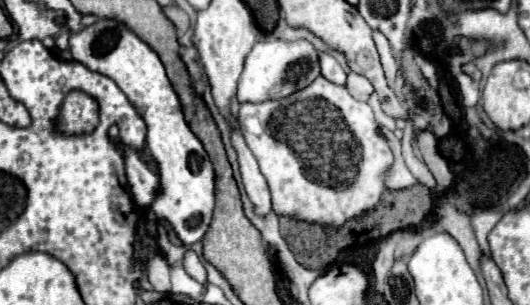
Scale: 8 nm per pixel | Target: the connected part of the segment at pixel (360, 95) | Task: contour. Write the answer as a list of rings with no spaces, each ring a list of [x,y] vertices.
[[[348,73],[346,89],[348,89],[350,95],[352,95],[354,99],[358,99],[358,101],[368,101],[368,97],[370,97],[372,91],[374,91],[372,83],[370,83],[366,77],[358,75],[358,73]]]

